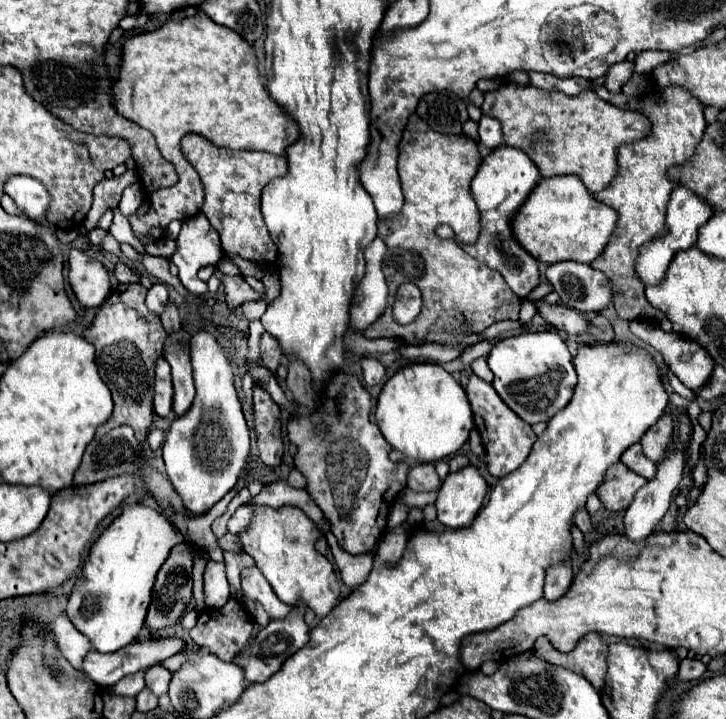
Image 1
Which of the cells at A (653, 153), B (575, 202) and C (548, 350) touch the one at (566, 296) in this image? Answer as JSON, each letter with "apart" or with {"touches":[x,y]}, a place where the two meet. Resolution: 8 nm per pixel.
{"A":{"touches":[606,277]},"B":{"touches":[569,260]},"C":"apart"}

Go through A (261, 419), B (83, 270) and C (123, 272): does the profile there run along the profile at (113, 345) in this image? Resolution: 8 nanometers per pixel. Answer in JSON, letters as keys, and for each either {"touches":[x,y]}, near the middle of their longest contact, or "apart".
{"A":"apart","B":{"touches":[103,301]},"C":{"touches":[129,282]}}

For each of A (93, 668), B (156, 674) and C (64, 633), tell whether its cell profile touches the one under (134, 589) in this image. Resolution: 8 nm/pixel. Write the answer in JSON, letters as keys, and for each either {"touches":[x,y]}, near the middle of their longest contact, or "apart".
{"A":{"touches":[116,650]},"B":"apart","C":{"touches":[80,631]}}

